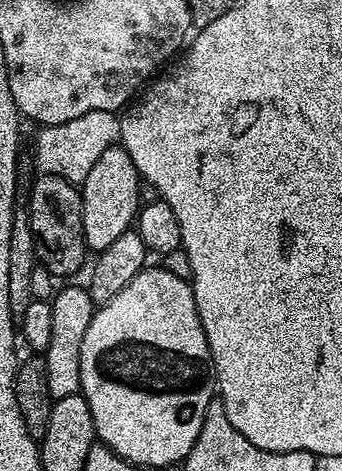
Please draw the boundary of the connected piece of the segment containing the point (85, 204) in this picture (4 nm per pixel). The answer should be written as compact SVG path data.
M115 144L95 160L91 172L87 172L84 182L80 183L81 211L83 212L83 236L90 251L106 250L123 232L134 225L141 202L143 179L138 174L131 156L124 146Z

